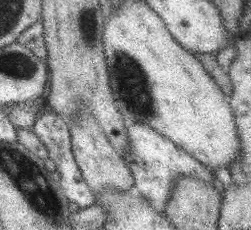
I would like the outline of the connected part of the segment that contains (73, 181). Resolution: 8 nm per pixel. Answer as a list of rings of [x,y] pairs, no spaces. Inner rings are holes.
[[[46,110],[37,117],[32,132],[49,151],[49,158],[54,161],[56,171],[61,176],[60,185],[67,198],[80,208],[87,208],[96,202],[96,196],[89,188],[72,153],[68,125],[61,115]]]

